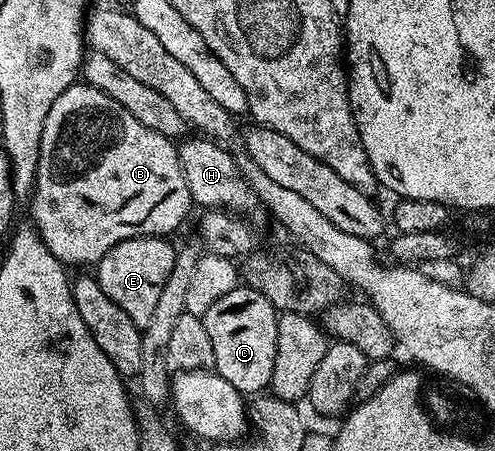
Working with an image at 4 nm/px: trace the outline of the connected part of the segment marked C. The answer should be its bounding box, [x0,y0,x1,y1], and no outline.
[202,286,279,394]

